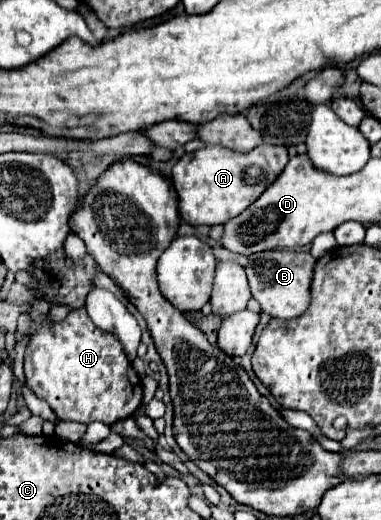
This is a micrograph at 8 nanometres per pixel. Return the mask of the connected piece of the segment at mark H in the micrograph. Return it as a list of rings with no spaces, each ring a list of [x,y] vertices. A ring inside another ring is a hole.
[[[85,307],[73,309],[67,315],[67,319],[59,323],[51,323],[49,315],[41,315],[31,323],[29,343],[25,349],[25,379],[27,385],[33,387],[35,395],[47,401],[61,421],[79,421],[85,425],[93,421],[101,421],[105,425],[113,425],[121,419],[131,417],[143,401],[141,377],[127,359],[121,341],[113,333],[95,327]]]

